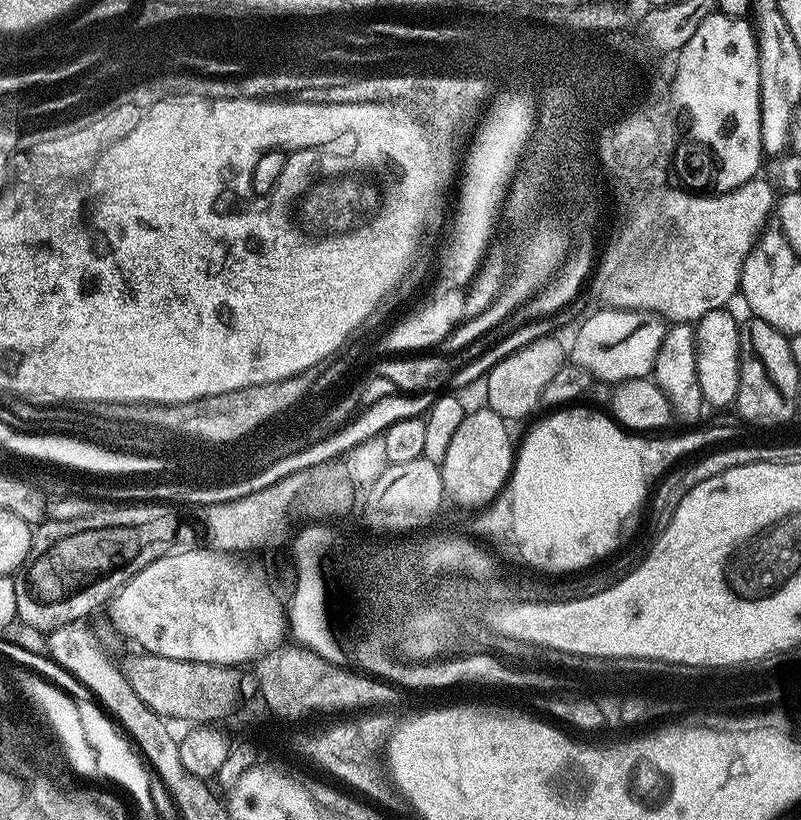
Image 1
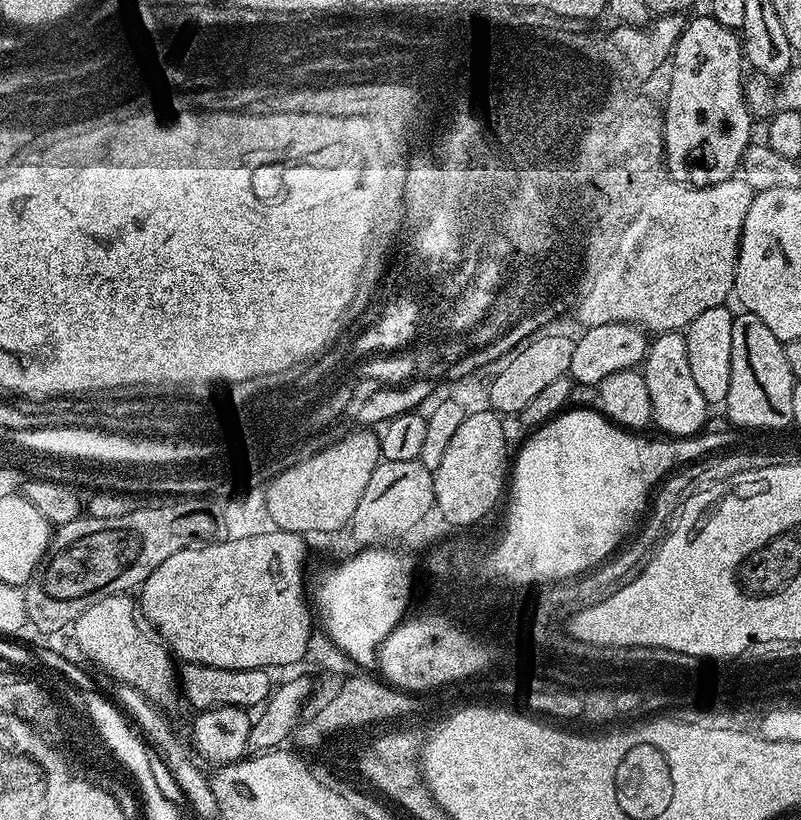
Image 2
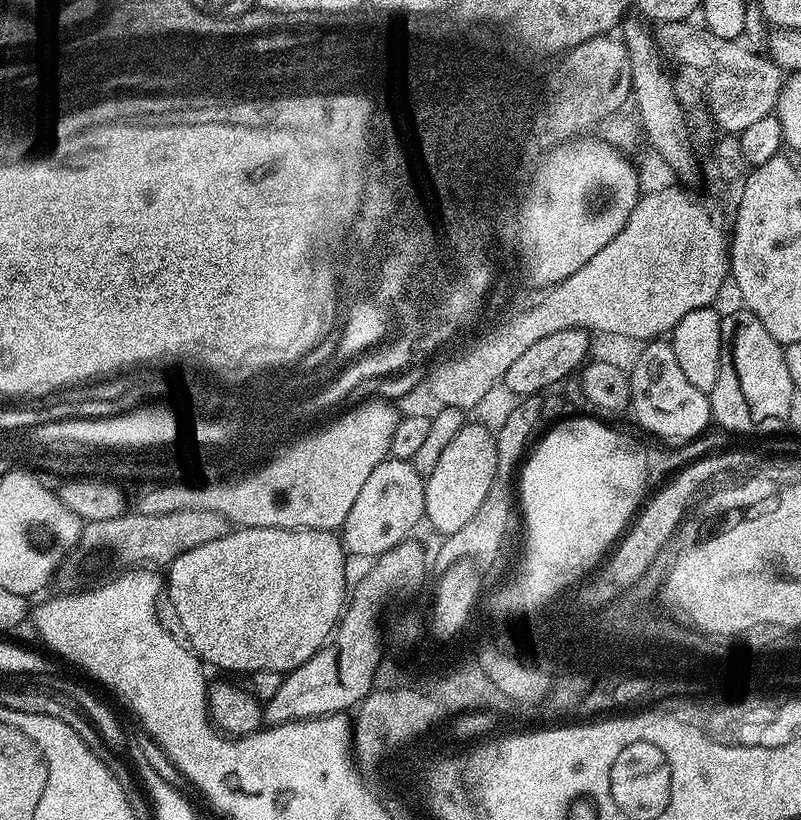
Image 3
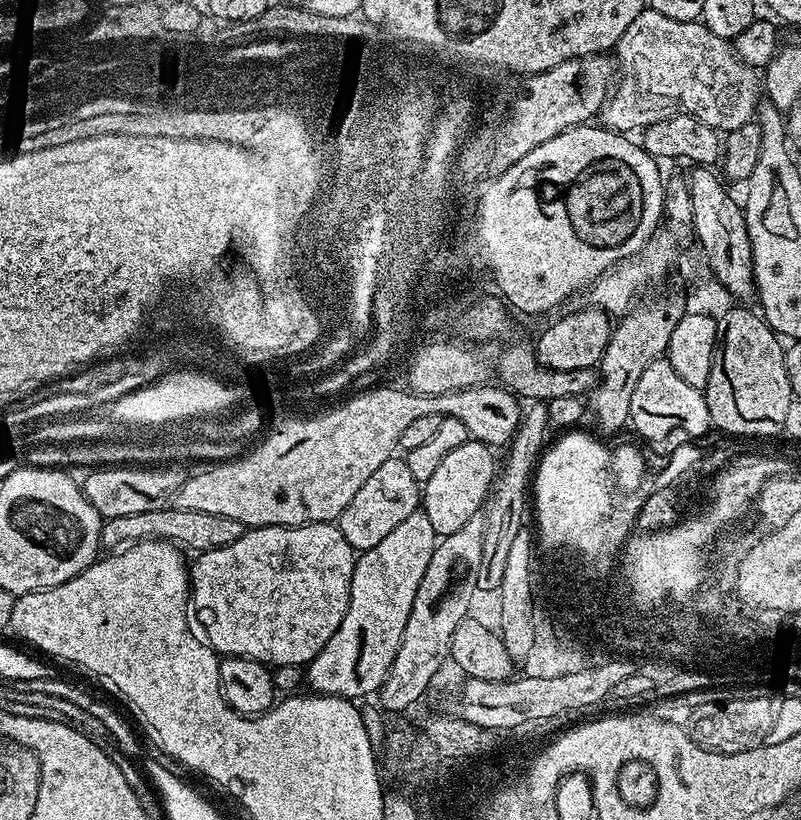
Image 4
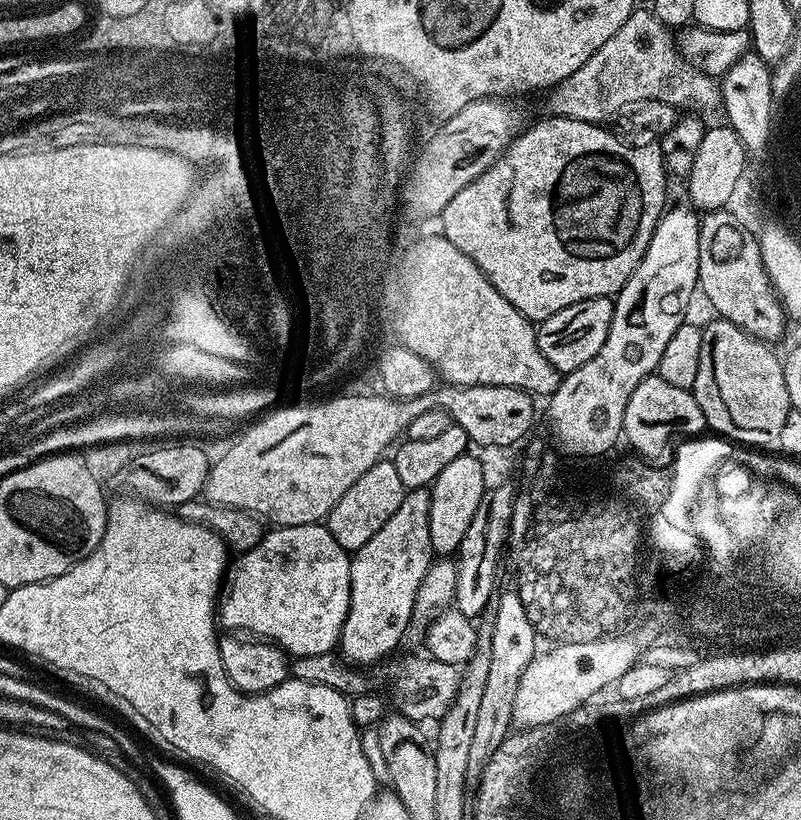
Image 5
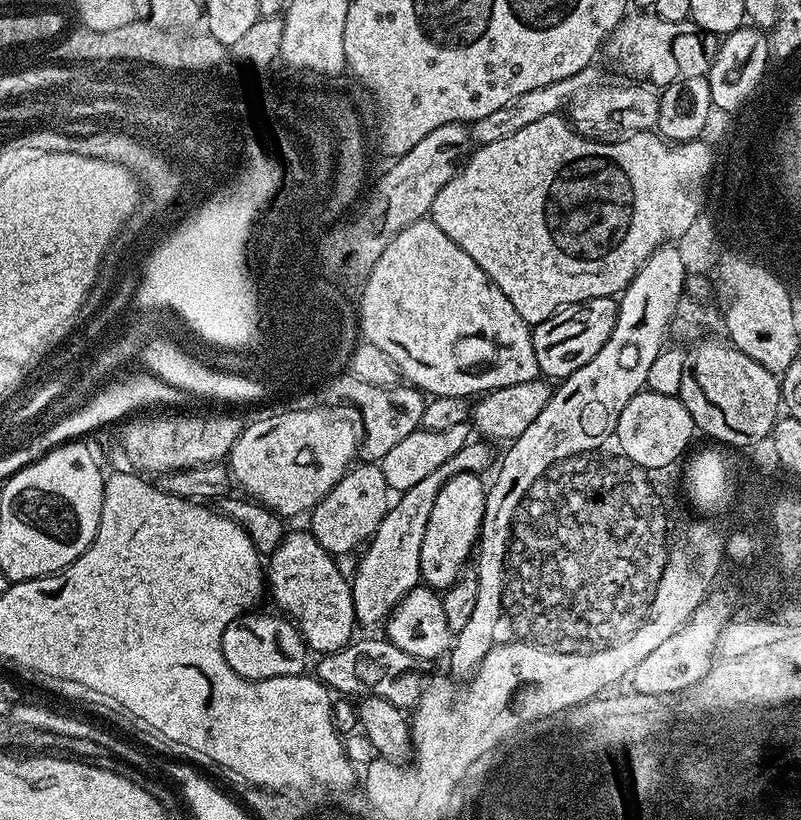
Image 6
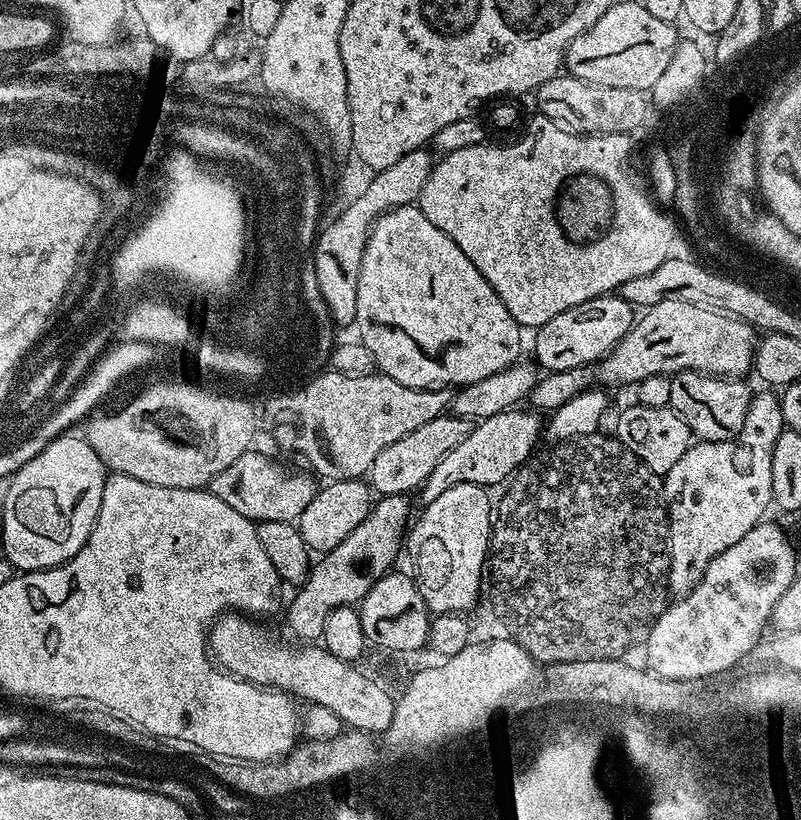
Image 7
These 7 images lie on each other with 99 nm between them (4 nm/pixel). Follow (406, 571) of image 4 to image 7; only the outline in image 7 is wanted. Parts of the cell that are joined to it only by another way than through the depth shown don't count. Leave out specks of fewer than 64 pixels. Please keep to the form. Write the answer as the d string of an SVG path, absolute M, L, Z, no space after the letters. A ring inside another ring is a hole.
M509 410L502 414L494 414L494 418L479 421L470 430L470 434L466 434L466 438L462 438L462 442L458 442L458 446L454 446L454 450L450 450L450 454L446 454L446 458L442 458L438 466L434 466L430 478L426 478L419 489L419 503L426 505L434 502L434 498L450 490L450 486L500 484L523 468L537 451L536 443L539 442L540 436L542 440L542 416L536 410L520 411Z

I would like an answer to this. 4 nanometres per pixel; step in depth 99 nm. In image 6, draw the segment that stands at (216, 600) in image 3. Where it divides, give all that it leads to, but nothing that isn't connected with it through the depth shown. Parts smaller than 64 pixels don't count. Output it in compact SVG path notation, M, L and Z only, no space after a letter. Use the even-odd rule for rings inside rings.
M289 531L284 541L267 557L266 560L266 588L270 593L270 600L277 604L279 611L290 613L300 633L304 636L304 642L313 653L325 654L336 652L346 647L353 639L352 631L358 628L356 611L354 610L354 598L352 586L347 575L340 573L337 557L332 556L312 537L311 531Z

